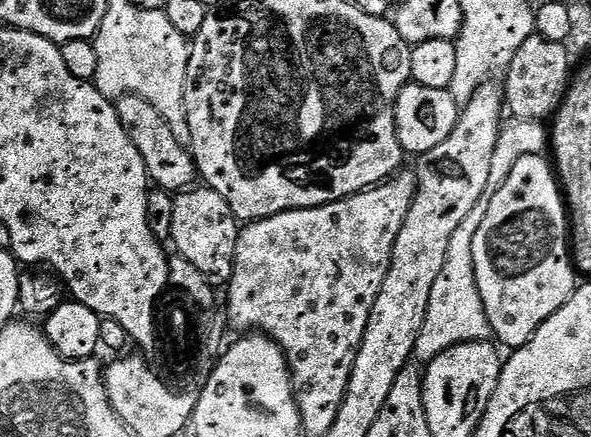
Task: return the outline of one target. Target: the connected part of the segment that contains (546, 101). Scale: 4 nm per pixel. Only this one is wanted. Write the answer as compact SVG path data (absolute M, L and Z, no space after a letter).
M533 35L526 39L526 43L522 43L522 47L518 47L518 51L514 51L514 59L510 59L503 74L504 81L502 80L504 104L511 116L547 122L555 114L564 101L574 73L568 47L563 41L550 43L550 39Z

